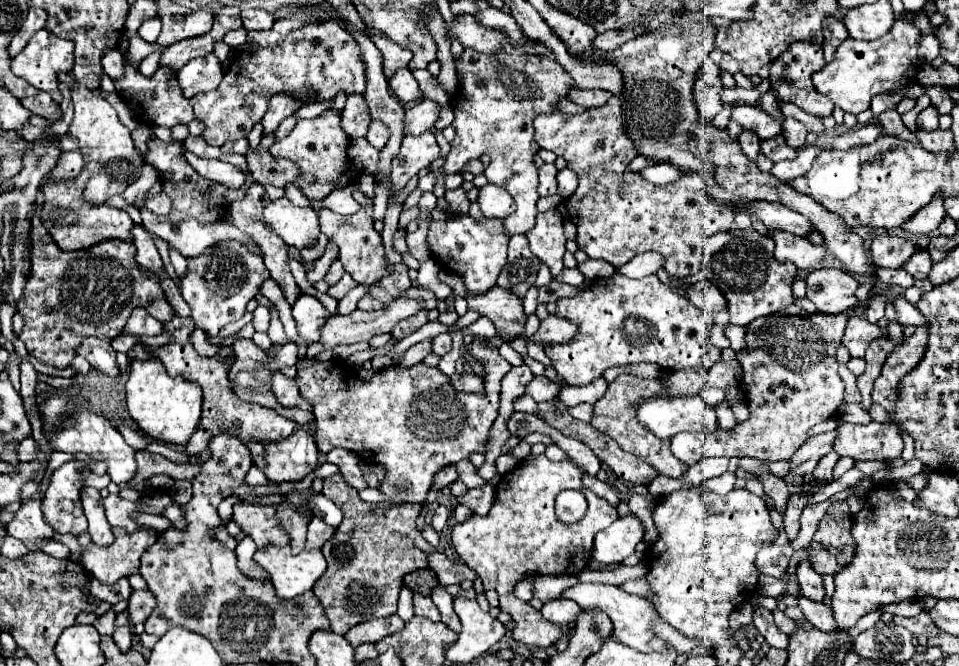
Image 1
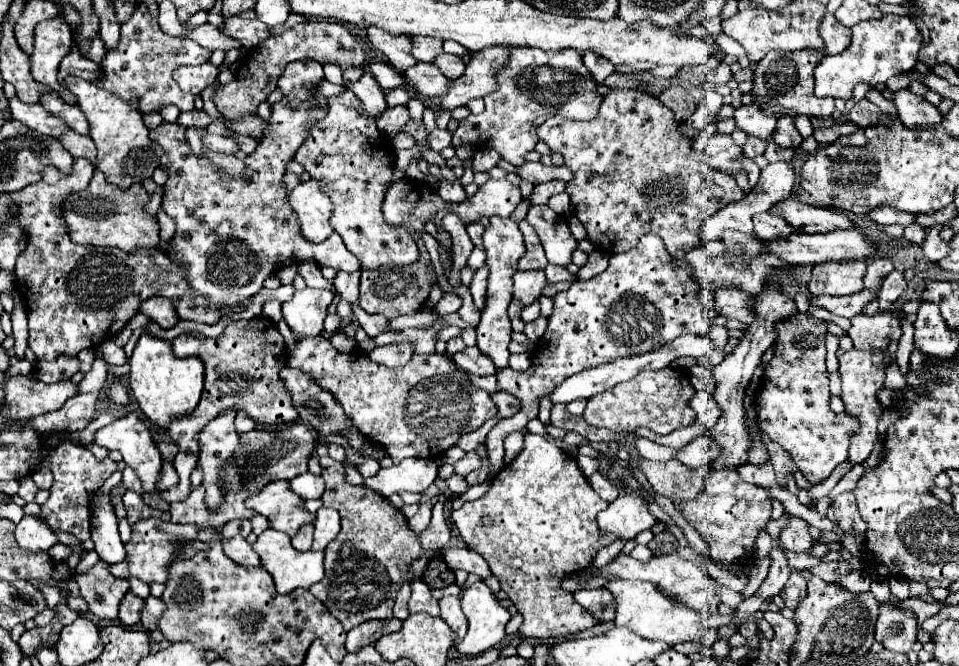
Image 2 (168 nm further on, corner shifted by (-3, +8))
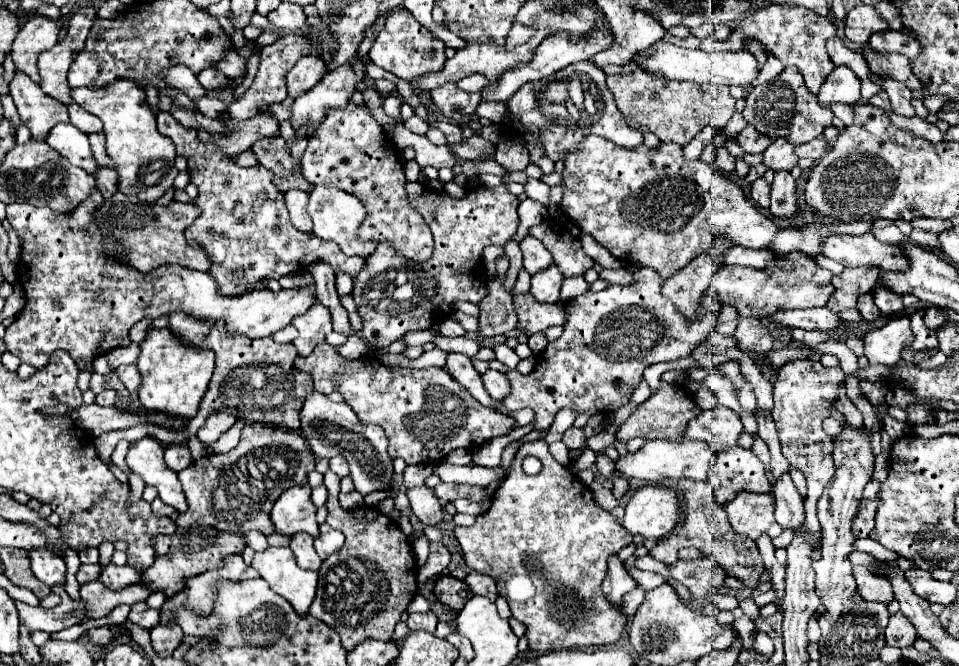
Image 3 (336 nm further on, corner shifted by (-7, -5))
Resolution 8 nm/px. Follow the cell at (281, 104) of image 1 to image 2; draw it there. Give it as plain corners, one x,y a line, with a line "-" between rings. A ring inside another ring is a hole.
302,59
286,65
284,75
278,79
278,87
284,91
284,95
290,95
290,93
296,95
292,101
292,105
296,107
302,99
306,99
308,89
322,81
324,81
322,65
314,59

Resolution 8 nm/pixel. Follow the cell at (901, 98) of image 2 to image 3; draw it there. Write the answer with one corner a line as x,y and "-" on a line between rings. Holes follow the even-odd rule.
884,78
884,90
890,96
892,112
896,112
900,116
906,116
906,118
912,118
916,114
914,112
914,106
912,106
910,90
904,84
900,84
896,80
890,80
890,78

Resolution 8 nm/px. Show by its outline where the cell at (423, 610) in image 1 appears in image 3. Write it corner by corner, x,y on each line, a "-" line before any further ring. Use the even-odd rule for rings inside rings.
424,612
424,614
410,614
408,616
408,628
410,630
426,630
434,632
438,624
438,618
434,612

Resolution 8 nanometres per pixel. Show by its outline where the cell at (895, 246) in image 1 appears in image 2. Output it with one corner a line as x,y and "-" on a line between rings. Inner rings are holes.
876,259
876,263
870,263
864,275
864,289
878,295
884,277
894,269
894,263
890,259

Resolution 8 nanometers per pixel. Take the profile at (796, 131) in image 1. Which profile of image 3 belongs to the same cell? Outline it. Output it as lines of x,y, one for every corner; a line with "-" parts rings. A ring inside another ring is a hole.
776,138
764,152
764,164
770,170
792,170
798,164
798,156
794,154
794,144

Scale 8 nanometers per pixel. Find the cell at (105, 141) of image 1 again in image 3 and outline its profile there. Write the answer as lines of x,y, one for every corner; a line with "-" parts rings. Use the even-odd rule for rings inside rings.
118,80
100,90
76,88
72,90
72,100
102,120
106,154
116,164
118,172
118,192
138,196
142,202
156,202
164,190
172,186
178,170
174,170
174,144
158,132
144,90
132,84
132,80

